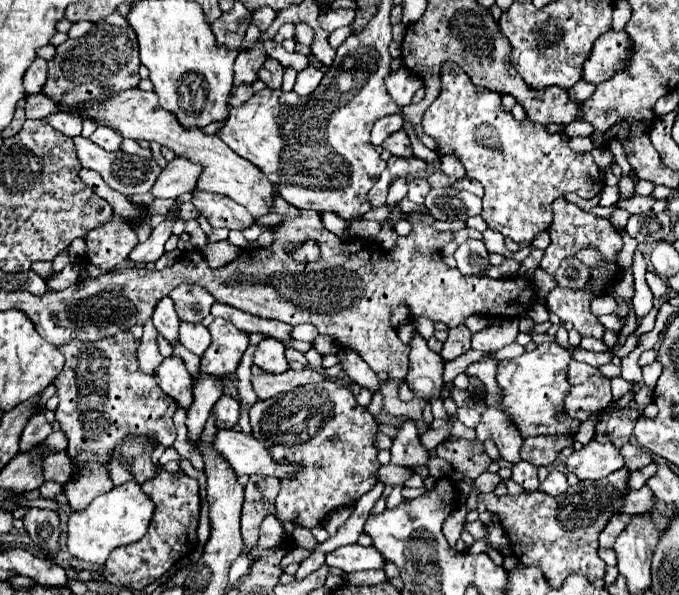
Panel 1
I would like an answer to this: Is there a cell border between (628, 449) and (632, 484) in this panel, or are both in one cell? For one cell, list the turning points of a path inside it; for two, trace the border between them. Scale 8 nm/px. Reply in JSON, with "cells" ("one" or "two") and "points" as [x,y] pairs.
{"cells":"two","points":[[630,471],[640,470],[641,468],[644,468],[645,466],[648,466],[649,464],[652,464],[654,462]]}

